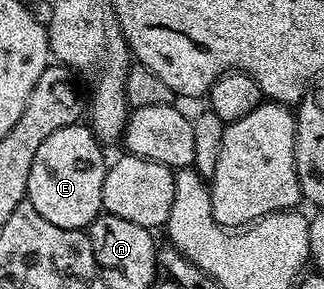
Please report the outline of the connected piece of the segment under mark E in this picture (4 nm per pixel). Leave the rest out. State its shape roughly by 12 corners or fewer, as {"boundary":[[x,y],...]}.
{"boundary":[[87,124],[38,146],[27,204],[87,230],[104,207],[105,150]]}

